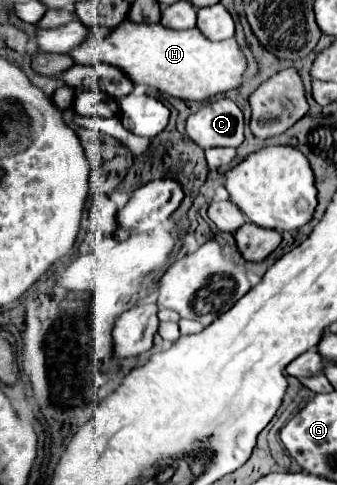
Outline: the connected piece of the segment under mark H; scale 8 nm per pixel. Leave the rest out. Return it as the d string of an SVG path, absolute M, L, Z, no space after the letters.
M126 20L102 40L88 38L74 48L70 56L76 64L106 62L118 66L130 76L130 80L134 80L134 84L156 86L160 92L192 102L206 102L240 88L242 74L246 72L246 56L236 38L214 42L206 40L206 36L194 36L194 32L198 32L198 28L172 30L162 24L134 24Z

